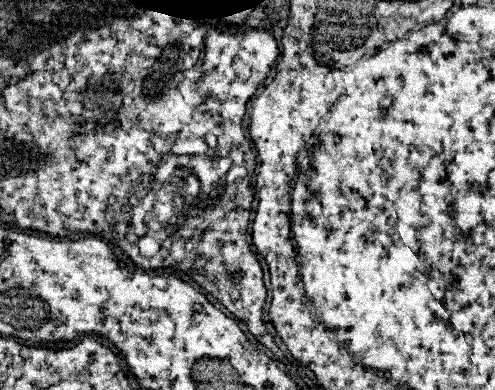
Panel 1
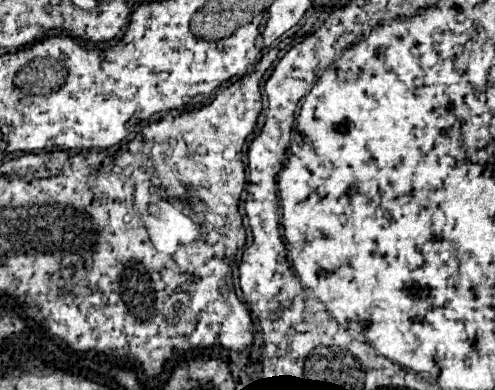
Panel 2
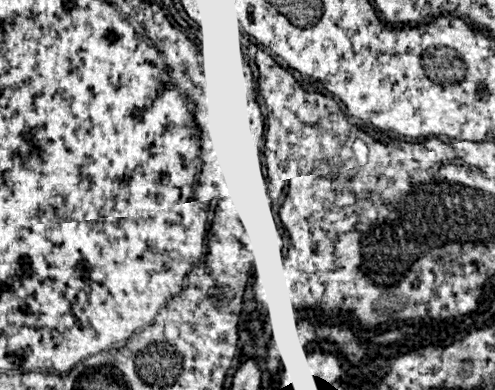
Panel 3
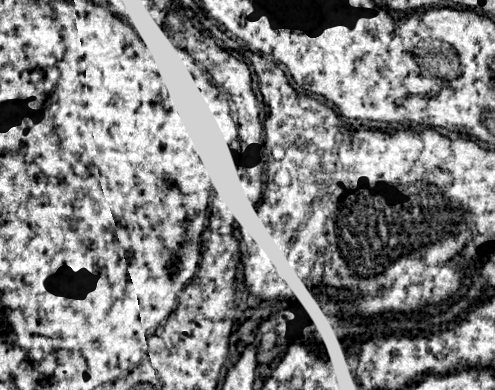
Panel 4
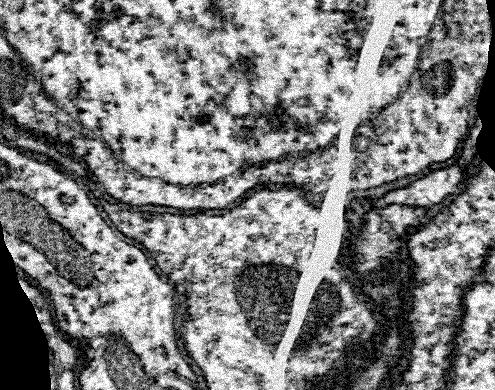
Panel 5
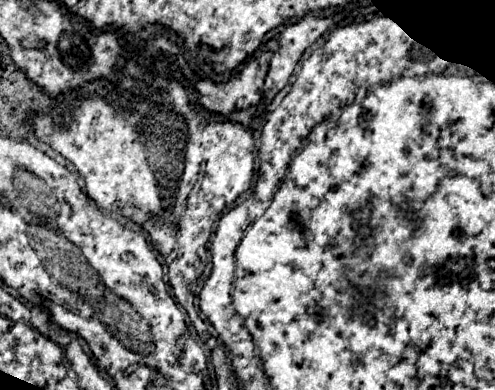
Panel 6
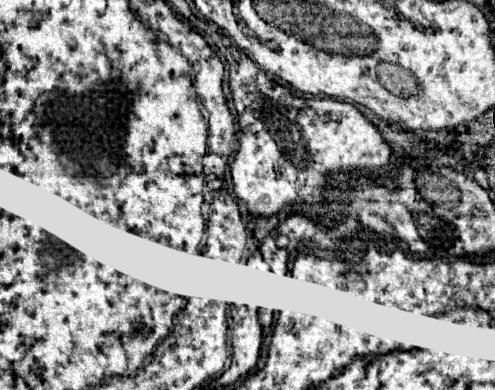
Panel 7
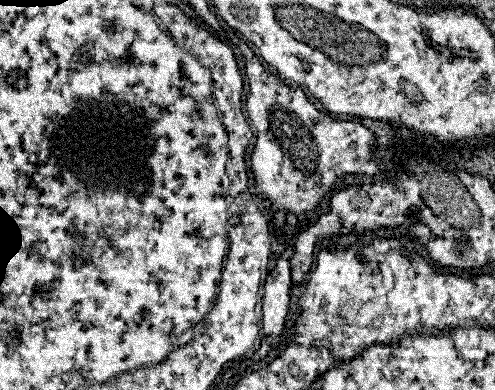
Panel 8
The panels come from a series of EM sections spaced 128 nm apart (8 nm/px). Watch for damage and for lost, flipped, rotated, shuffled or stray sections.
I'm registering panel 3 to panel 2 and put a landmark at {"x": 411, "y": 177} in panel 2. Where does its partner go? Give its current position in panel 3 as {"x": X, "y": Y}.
{"x": 71, "y": 161}

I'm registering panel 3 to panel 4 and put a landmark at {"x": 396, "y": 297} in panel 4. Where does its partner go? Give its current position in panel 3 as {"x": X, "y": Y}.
{"x": 419, "y": 292}

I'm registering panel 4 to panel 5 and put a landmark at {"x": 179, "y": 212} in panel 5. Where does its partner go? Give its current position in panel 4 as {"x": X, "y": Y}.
{"x": 268, "y": 124}

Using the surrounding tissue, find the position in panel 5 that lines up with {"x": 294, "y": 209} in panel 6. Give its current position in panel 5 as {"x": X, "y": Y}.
{"x": 241, "y": 145}

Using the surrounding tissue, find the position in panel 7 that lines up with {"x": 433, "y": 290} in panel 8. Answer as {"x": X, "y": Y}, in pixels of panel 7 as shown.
{"x": 413, "y": 266}

